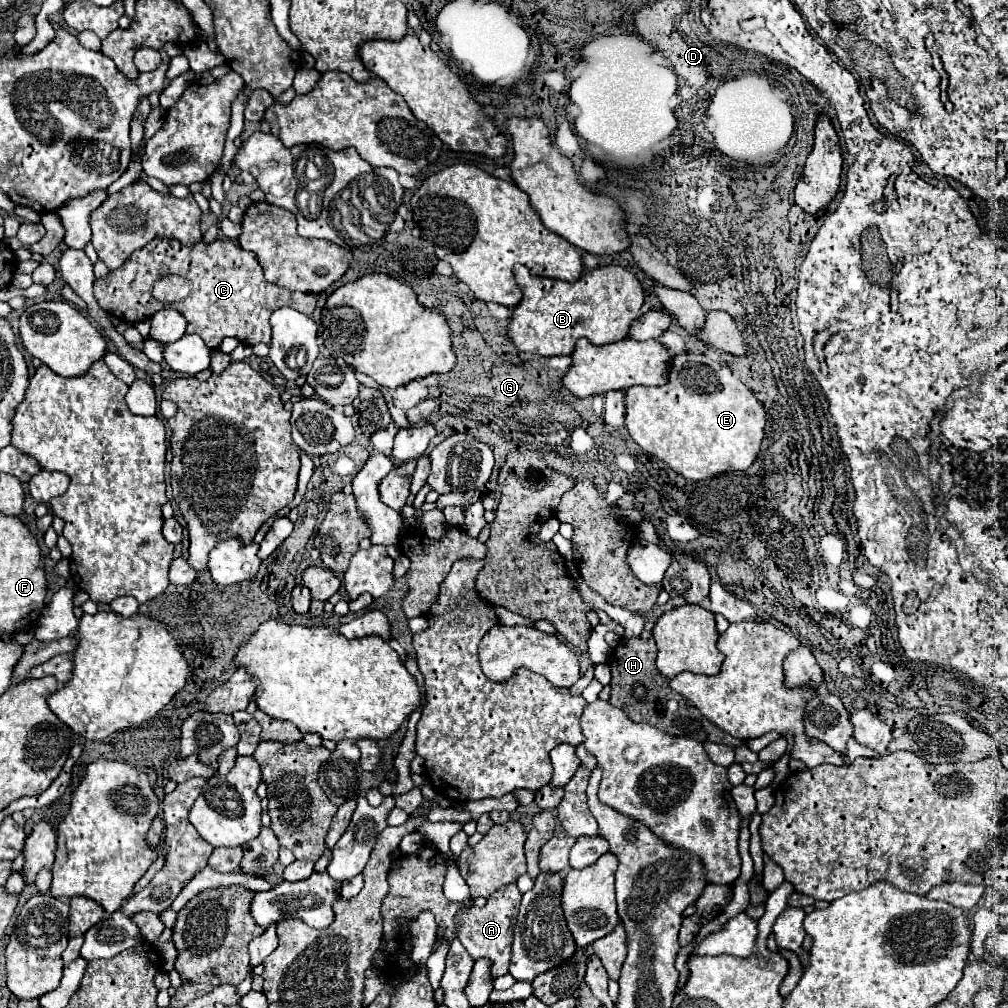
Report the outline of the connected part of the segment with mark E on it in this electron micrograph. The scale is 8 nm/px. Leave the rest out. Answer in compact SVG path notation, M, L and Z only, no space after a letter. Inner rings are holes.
M705 354L675 356L671 360L671 374L665 386L633 386L625 392L625 396L625 426L631 438L643 450L655 454L687 480L697 482L713 478L721 472L747 470L759 454L767 422L763 406L753 396L753 392L731 372L731 368L715 362ZM693 396L707 396L707 402L695 402ZM685 398L693 398L693 402L687 402Z

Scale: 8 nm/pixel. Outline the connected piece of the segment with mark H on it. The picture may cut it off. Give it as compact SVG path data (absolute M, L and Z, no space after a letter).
M653 636L649 640L621 638L609 656L609 668L613 676L611 678L613 692L609 702L615 708L621 708L633 722L645 722L657 726L671 736L687 736L697 742L717 742L733 748L741 746L743 744L741 740L719 730L689 700L685 700L679 692L669 688L669 680L663 678L659 670L655 670L655 658L657 658L657 646Z

